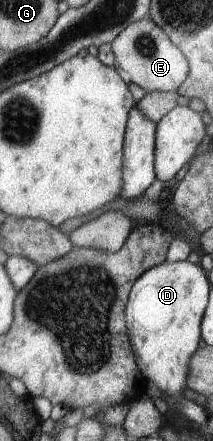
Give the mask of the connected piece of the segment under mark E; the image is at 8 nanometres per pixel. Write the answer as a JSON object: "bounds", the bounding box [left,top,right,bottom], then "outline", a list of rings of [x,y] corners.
{"bounds":[111,16,189,92],"outline":[[[149,16],[125,27],[111,44],[116,54],[117,67],[124,69],[132,82],[147,92],[177,91],[189,76],[189,60],[185,53],[174,45],[169,34]]]}

